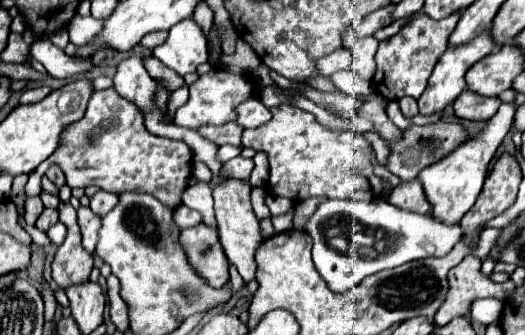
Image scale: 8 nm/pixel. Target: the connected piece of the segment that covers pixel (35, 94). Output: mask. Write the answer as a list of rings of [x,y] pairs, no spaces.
[[[33,88],[33,90],[25,90],[21,96],[21,104],[35,104],[41,98],[45,98],[51,90],[49,88]]]

